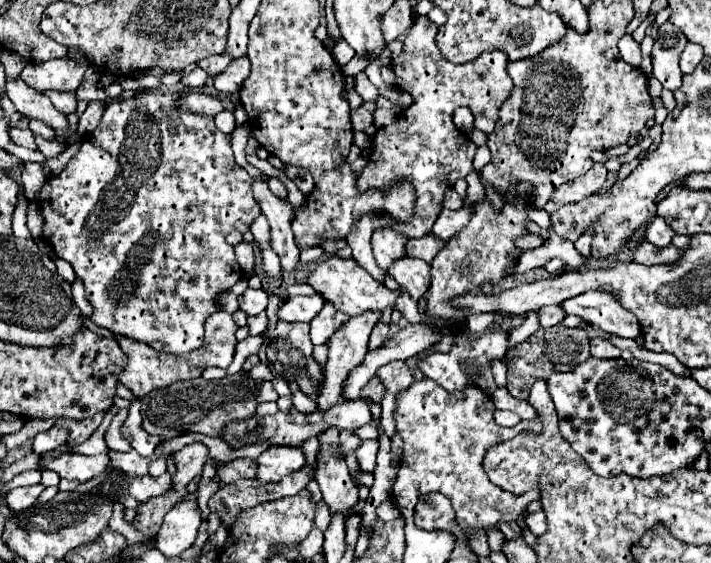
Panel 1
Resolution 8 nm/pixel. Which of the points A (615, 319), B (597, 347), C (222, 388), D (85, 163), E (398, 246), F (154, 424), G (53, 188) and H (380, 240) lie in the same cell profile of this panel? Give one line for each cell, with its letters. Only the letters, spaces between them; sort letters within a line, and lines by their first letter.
A
B
C F
D G
E H

